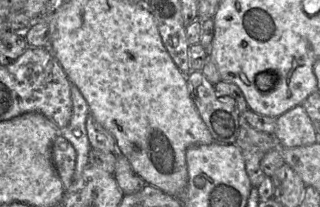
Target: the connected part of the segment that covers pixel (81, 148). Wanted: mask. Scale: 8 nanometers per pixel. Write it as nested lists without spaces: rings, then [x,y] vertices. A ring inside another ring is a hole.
[[[71,83],[72,115],[69,123],[59,130],[59,134],[64,137],[76,151],[76,164],[73,174],[73,181],[77,181],[89,162],[89,143],[86,120],[90,113],[89,106],[77,86]]]

